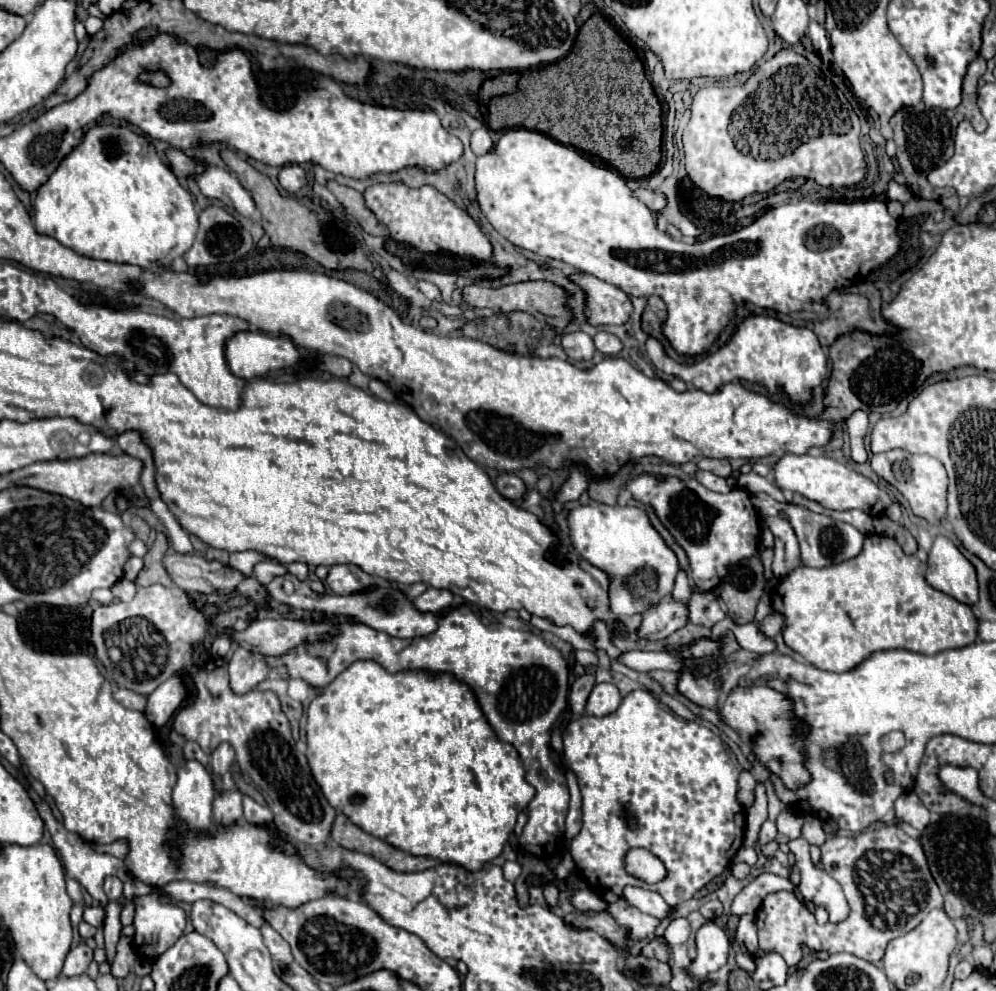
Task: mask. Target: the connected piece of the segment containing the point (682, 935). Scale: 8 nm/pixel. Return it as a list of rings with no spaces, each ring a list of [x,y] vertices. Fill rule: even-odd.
[[[675,917],[671,919],[671,923],[667,925],[665,929],[665,941],[669,945],[679,945],[679,943],[685,943],[691,935],[691,927],[689,927],[689,921],[685,917]]]

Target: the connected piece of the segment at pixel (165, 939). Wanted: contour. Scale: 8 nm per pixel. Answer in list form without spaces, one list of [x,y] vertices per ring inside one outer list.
[[[153,887],[153,891],[145,897],[137,897],[135,899],[135,949],[139,955],[143,955],[145,959],[155,959],[159,957],[163,951],[167,951],[181,935],[185,929],[185,911],[179,905],[167,903],[163,899],[163,895],[159,893],[157,887]]]

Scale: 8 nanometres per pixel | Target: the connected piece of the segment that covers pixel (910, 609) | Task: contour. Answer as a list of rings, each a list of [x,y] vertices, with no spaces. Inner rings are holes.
[[[877,533],[867,535],[863,551],[849,561],[823,569],[799,565],[795,571],[791,571],[779,581],[771,595],[775,611],[781,613],[787,623],[783,631],[787,645],[799,655],[803,655],[807,663],[819,669],[845,673],[855,669],[861,661],[867,659],[867,655],[875,651],[907,649],[915,653],[933,655],[945,649],[957,649],[975,643],[979,619],[973,615],[969,605],[963,605],[953,597],[947,597],[945,593],[927,585],[923,573],[925,567],[927,565],[921,563],[917,557],[905,555],[895,539]],[[837,579],[843,579],[843,591],[841,587],[837,587],[839,593],[835,595],[833,585],[841,585]]]

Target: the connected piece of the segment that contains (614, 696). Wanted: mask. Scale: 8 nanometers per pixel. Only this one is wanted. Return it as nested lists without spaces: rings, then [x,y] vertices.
[[[599,683],[593,687],[587,701],[589,703],[585,707],[585,713],[595,715],[595,717],[603,717],[607,713],[613,713],[621,705],[621,695],[613,683]]]

